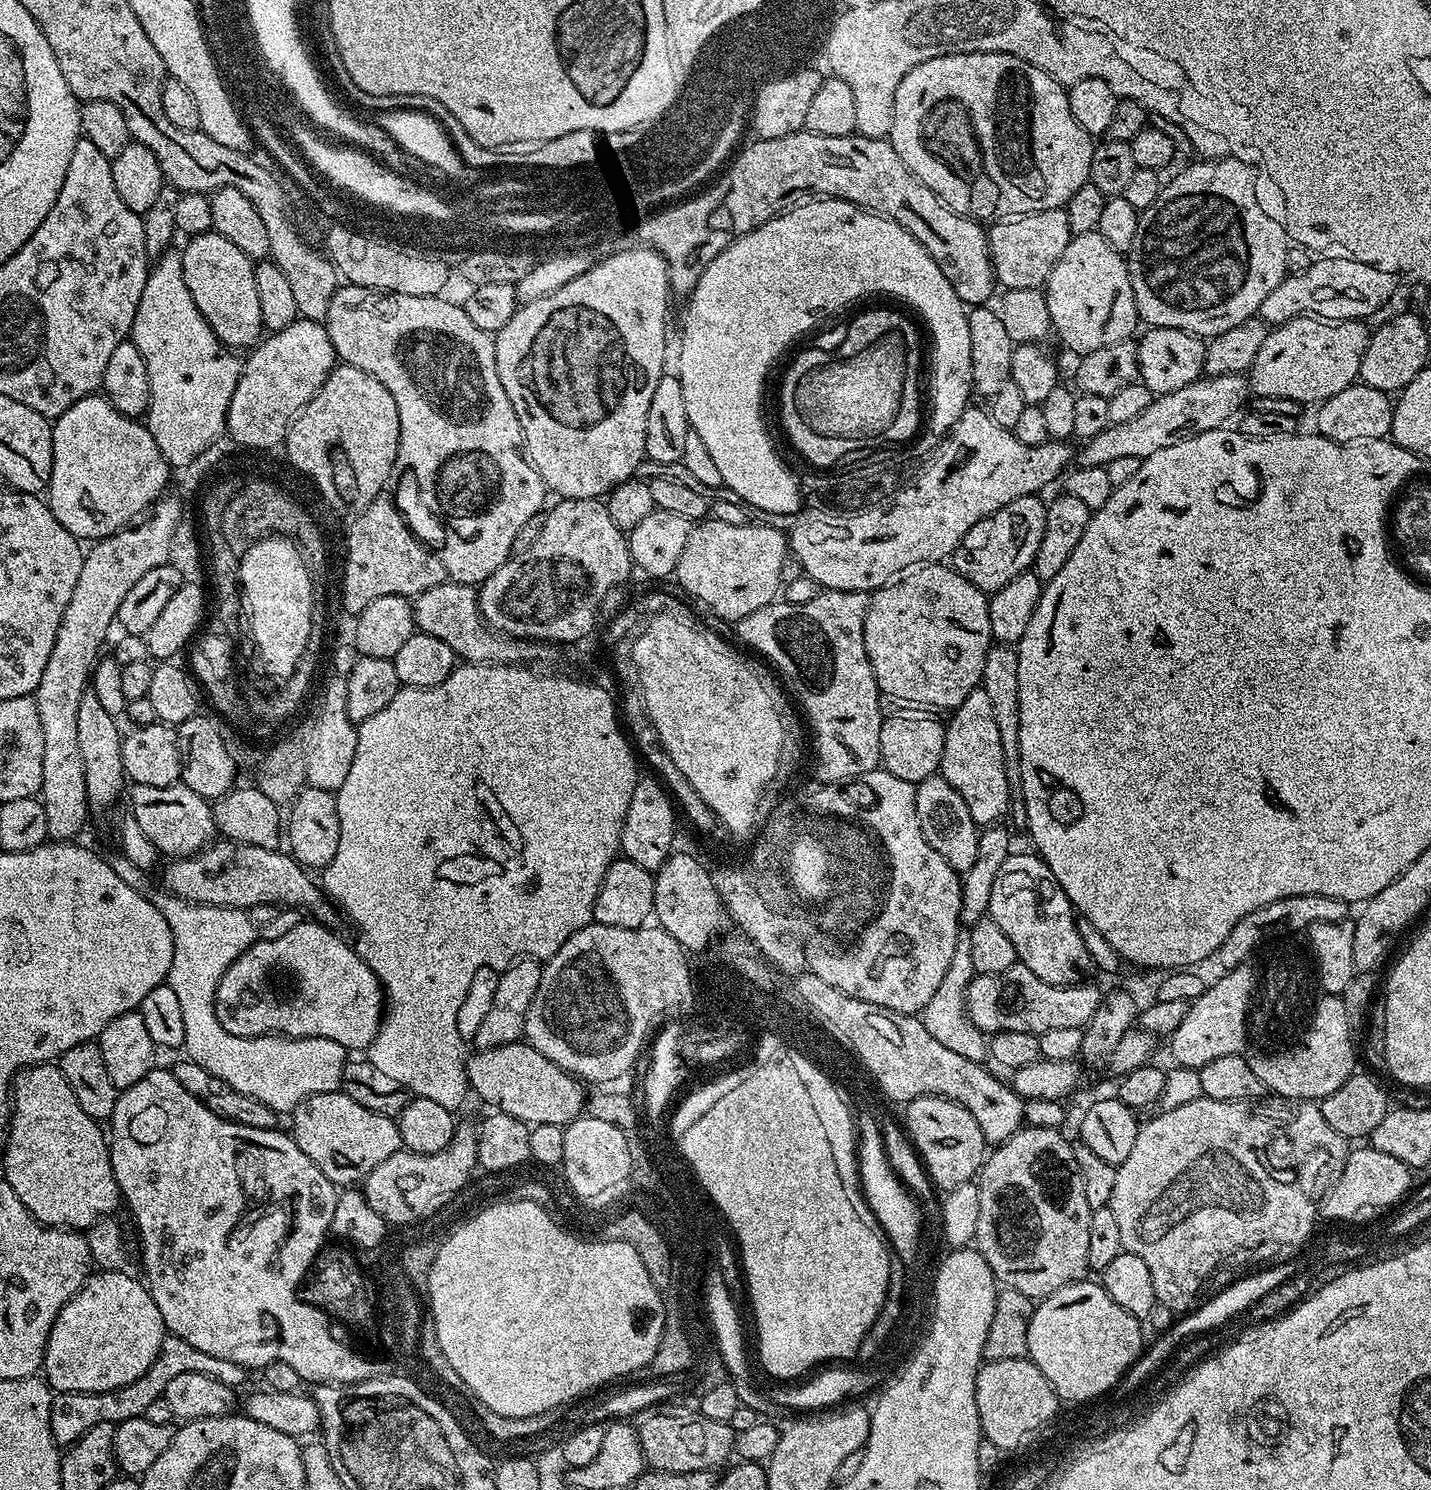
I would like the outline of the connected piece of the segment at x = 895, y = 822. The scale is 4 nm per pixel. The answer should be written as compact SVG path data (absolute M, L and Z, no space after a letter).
M882 766L860 777L872 784L864 817L880 828L888 849L894 852L894 886L886 906L878 912L875 923L872 928L868 928L863 938L858 938L855 944L847 945L839 954L821 957L817 966L819 976L826 978L830 986L838 986L838 990L859 1000L882 1006L889 1012L920 1014L933 997L934 990L941 985L954 955L956 939L962 933L961 877L952 869L950 862L946 862L946 858L942 858L942 854L938 854L938 850L934 850L934 846L926 842L926 834L922 834L922 826L918 826L916 785L902 778L894 778L894 774L890 774Z

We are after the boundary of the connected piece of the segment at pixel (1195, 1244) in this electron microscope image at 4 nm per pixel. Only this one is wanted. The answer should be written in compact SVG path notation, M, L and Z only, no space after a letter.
M1201 1098L1194 1102L1186 1102L1186 1106L1169 1108L1159 1113L1153 1120L1144 1120L1140 1125L1138 1138L1134 1138L1134 1146L1126 1162L1116 1169L1114 1178L1114 1194L1111 1208L1114 1219L1118 1222L1118 1231L1122 1234L1122 1246L1125 1252L1138 1254L1146 1267L1150 1269L1150 1279L1154 1281L1154 1294L1159 1303L1180 1314L1193 1307L1192 1299L1200 1288L1200 1283L1227 1258L1231 1252L1239 1248L1256 1248L1259 1244L1300 1244L1312 1232L1318 1221L1318 1201L1335 1184L1346 1166L1346 1158L1350 1151L1349 1141L1344 1139L1326 1118L1322 1118L1319 1103L1311 1100L1286 1100L1283 1098L1257 1098L1254 1100L1209 1100Z

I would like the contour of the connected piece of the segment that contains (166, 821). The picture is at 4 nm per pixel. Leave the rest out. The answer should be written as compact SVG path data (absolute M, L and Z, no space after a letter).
M182 782L170 786L142 786L132 784L132 808L130 814L142 826L142 834L154 842L154 846L165 857L193 856L201 848L207 848L217 835L212 817L212 804Z

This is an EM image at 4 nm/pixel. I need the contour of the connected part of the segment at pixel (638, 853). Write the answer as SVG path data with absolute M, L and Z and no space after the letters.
M637 779L634 786L634 795L630 798L630 806L626 810L626 818L622 826L622 834L620 835L620 852L623 859L634 862L638 866L642 866L647 872L656 873L663 864L668 860L674 851L672 839L676 836L676 816L678 820L678 812L674 807L674 801L665 785L659 779L652 780Z

